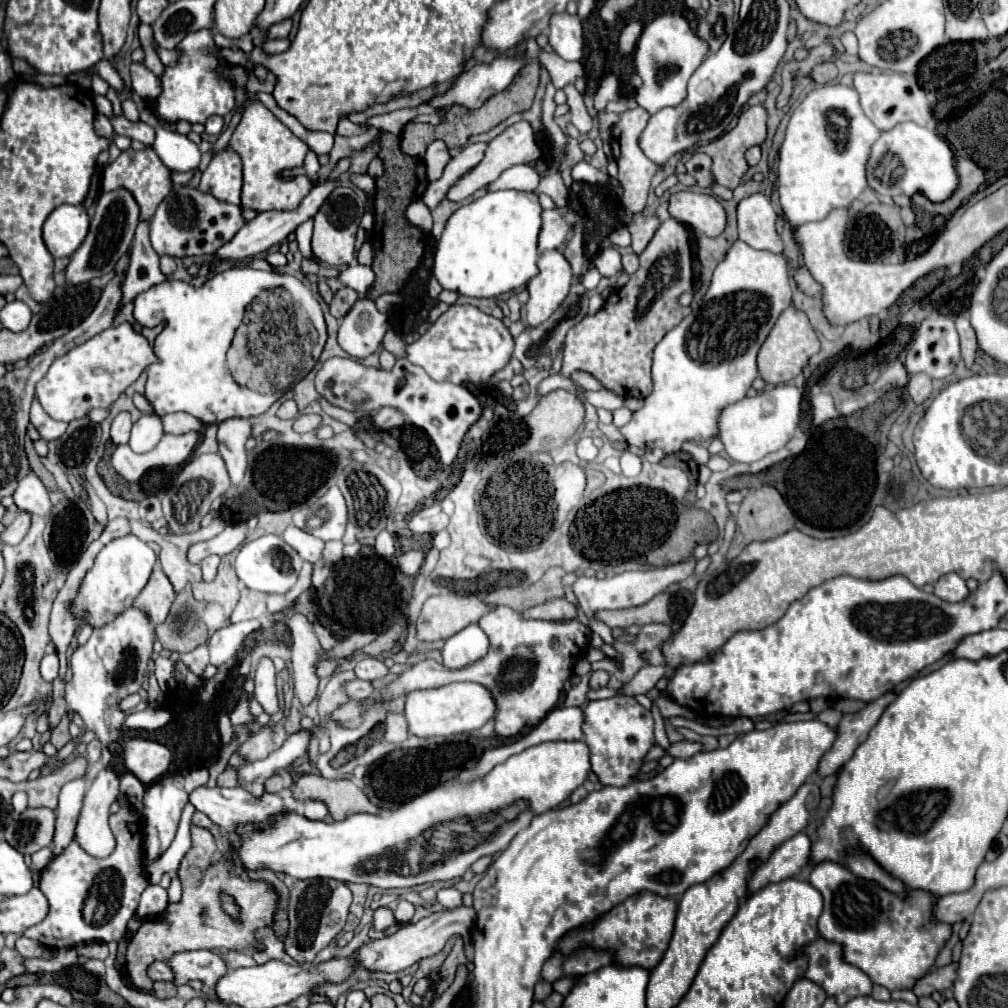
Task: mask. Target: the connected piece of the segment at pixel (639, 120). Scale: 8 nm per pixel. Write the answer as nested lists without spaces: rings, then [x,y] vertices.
[[[636,107],[632,111],[626,111],[620,115],[622,119],[612,127],[612,137],[610,137],[610,143],[612,143],[612,153],[614,153],[614,159],[618,163],[618,181],[620,185],[624,187],[624,195],[622,195],[622,203],[624,207],[630,211],[630,213],[642,213],[644,205],[646,205],[646,197],[648,197],[648,189],[650,189],[650,181],[652,177],[656,175],[658,171],[658,165],[644,157],[644,151],[640,149],[640,133],[644,133],[646,125],[648,125],[648,119],[650,119],[650,113],[642,107]]]

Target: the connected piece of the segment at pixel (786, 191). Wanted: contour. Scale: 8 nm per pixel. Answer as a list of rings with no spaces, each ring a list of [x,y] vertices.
[[[836,83],[822,85],[792,113],[780,147],[778,193],[792,227],[820,221],[830,211],[848,207],[866,189],[866,161],[880,131],[864,115],[856,89]]]

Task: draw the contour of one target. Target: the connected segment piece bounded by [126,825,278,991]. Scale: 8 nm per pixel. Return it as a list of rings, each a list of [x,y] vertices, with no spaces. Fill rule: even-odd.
[[[192,825],[190,833],[192,833],[192,847],[184,855],[178,869],[178,877],[182,883],[182,899],[178,903],[168,905],[164,919],[144,921],[138,933],[130,939],[130,945],[126,951],[128,977],[132,985],[142,991],[150,991],[152,987],[152,981],[146,975],[146,967],[152,961],[166,961],[174,953],[190,951],[190,949],[210,949],[210,951],[252,949],[256,945],[254,933],[260,927],[270,925],[276,911],[278,897],[272,889],[266,889],[266,885],[258,881],[244,881],[242,877],[228,875],[222,853],[218,851],[214,843],[214,835],[208,829]],[[222,891],[230,893],[236,899],[236,903],[242,907],[238,921],[232,921],[222,911],[220,899],[218,899]]]

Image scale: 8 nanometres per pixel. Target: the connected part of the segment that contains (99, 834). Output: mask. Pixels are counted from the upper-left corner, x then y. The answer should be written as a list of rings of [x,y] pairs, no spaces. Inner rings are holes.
[[[112,765],[108,767],[102,767],[96,775],[96,779],[92,781],[92,785],[88,787],[86,795],[84,795],[84,807],[82,807],[82,813],[80,813],[80,819],[78,819],[78,827],[76,827],[76,841],[80,843],[80,847],[94,855],[94,857],[108,857],[114,847],[116,847],[116,837],[114,833],[110,831],[110,825],[108,825],[108,817],[110,817],[110,805],[118,799],[120,795],[120,777],[118,773],[112,769]]]

